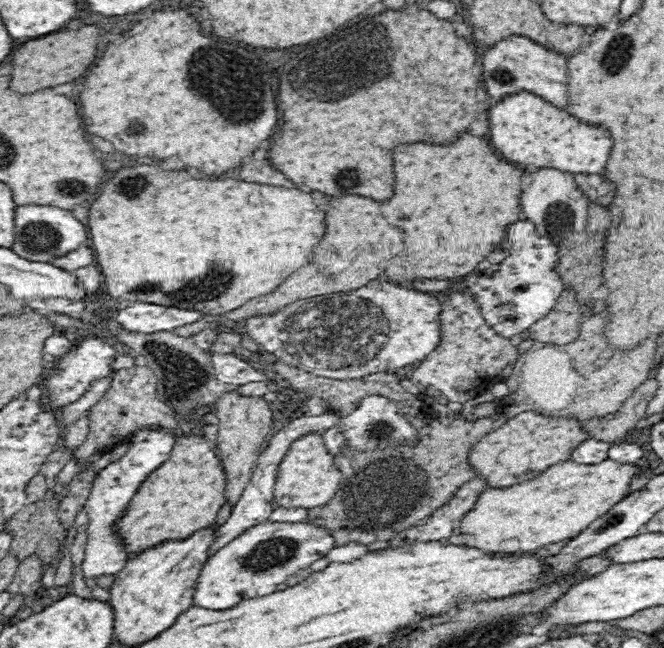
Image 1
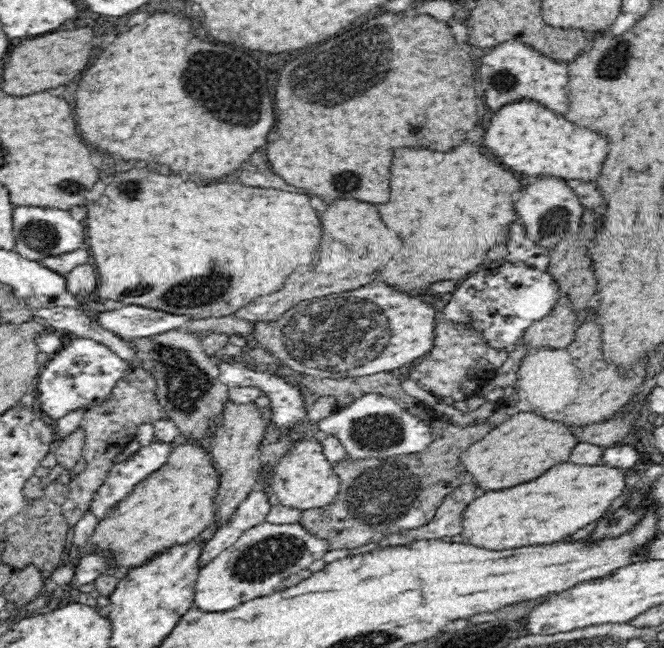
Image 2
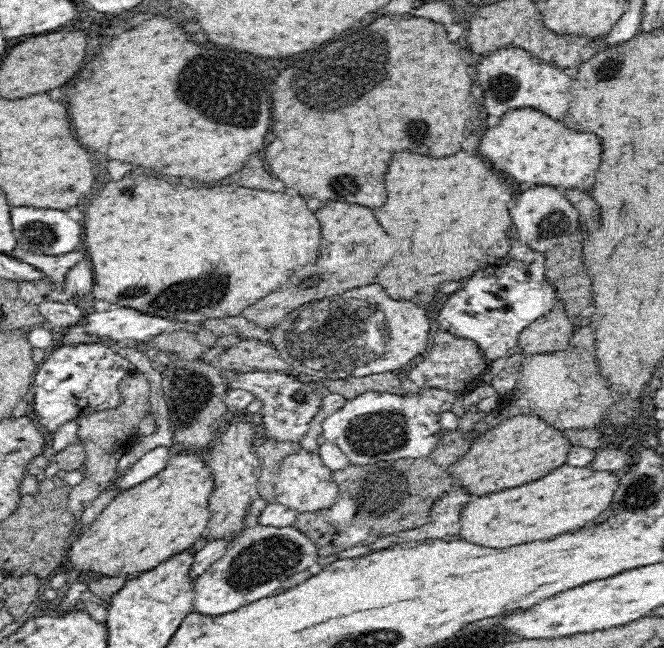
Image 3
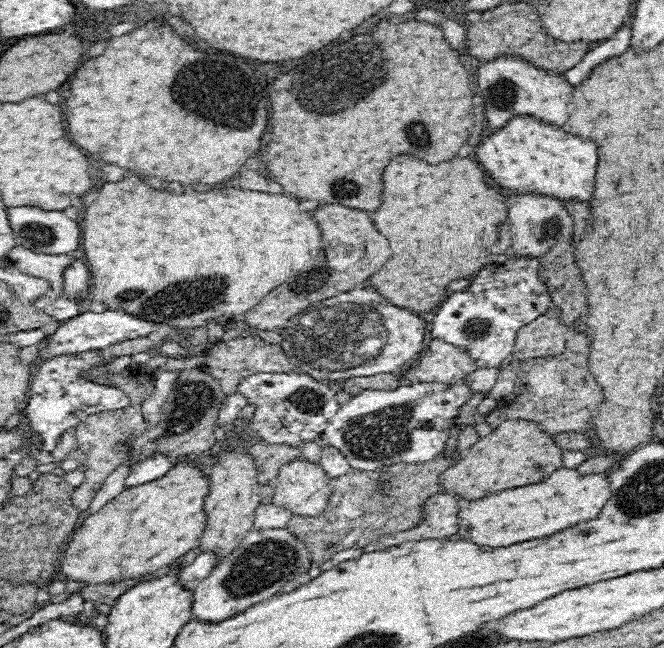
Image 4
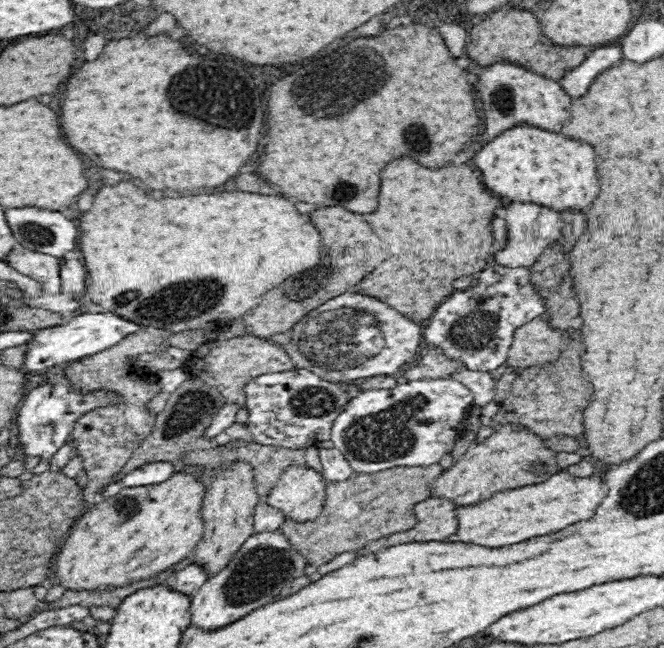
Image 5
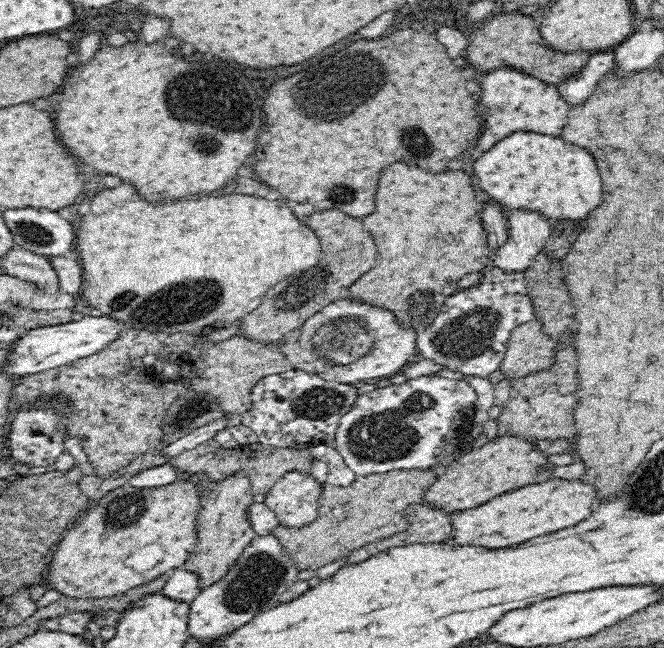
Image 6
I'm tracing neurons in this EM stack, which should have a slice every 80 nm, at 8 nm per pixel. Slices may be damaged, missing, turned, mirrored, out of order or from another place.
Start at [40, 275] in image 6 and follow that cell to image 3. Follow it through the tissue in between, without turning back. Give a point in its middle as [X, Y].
[55, 268]

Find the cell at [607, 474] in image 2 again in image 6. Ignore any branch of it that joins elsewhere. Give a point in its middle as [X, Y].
[516, 518]

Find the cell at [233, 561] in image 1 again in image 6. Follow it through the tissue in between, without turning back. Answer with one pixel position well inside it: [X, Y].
[255, 585]

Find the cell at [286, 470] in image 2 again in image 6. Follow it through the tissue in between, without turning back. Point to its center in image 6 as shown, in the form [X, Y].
[294, 500]

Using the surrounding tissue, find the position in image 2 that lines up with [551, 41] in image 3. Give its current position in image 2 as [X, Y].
[551, 41]

